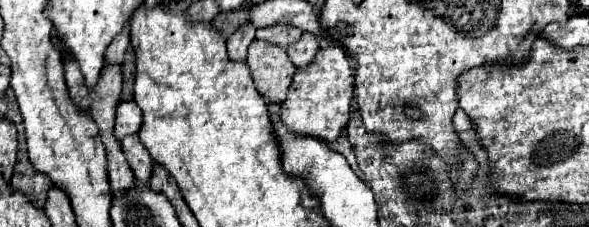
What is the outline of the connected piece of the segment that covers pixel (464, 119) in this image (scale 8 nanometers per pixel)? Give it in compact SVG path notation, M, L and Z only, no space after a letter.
M459 108L457 112L455 112L455 116L453 116L453 126L455 128L459 128L459 132L465 132L465 130L475 130L475 126L473 126L473 120L469 120L469 116Z

